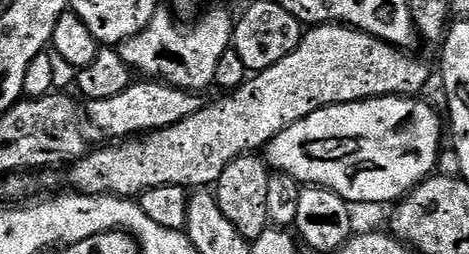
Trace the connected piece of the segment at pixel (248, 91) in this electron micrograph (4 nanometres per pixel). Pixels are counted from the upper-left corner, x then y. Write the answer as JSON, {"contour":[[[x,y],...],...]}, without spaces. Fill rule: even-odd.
{"contour":[[[317,25],[308,28],[299,46],[281,63],[248,76],[240,89],[228,92],[220,101],[204,104],[201,111],[173,123],[173,127],[157,129],[150,133],[107,143],[104,149],[92,148],[87,156],[70,166],[70,188],[77,193],[112,193],[115,197],[138,198],[153,187],[181,185],[184,187],[211,187],[218,182],[221,171],[233,159],[262,150],[281,131],[293,123],[321,111],[326,105],[344,105],[354,101],[367,101],[371,97],[418,96],[429,79],[429,69],[414,54],[401,50],[367,33],[352,29],[350,25]]]}

